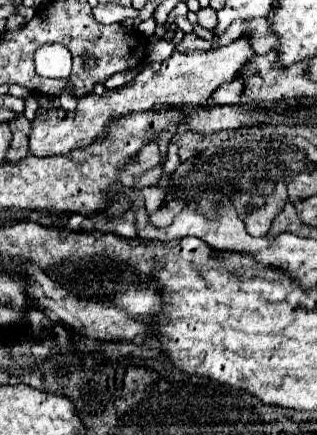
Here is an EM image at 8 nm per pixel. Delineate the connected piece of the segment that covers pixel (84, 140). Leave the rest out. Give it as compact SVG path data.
M241 37L227 47L217 47L211 51L173 51L167 61L161 63L157 71L153 67L145 67L135 75L135 79L123 87L107 89L101 97L89 93L89 97L81 97L77 101L77 111L69 113L63 109L39 109L35 121L31 123L29 135L29 151L37 157L49 155L65 155L73 149L83 149L95 139L101 139L105 133L105 125L111 119L125 117L133 111L151 111L159 107L197 107L205 105L209 95L225 81L233 81L239 69L253 57L249 49L249 39Z

